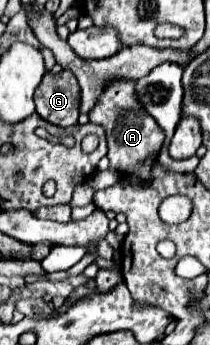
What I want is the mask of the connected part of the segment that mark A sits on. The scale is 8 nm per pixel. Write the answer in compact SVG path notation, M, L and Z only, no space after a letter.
M129 80L111 82L111 86L107 86L107 90L103 92L99 102L95 104L95 110L91 110L91 116L89 116L91 122L105 128L107 146L109 146L107 158L111 160L111 170L121 174L131 174L131 170L135 170L139 162L145 162L147 158L151 158L151 154L157 154L165 138L163 130L137 102L133 84L135 82L129 82Z

